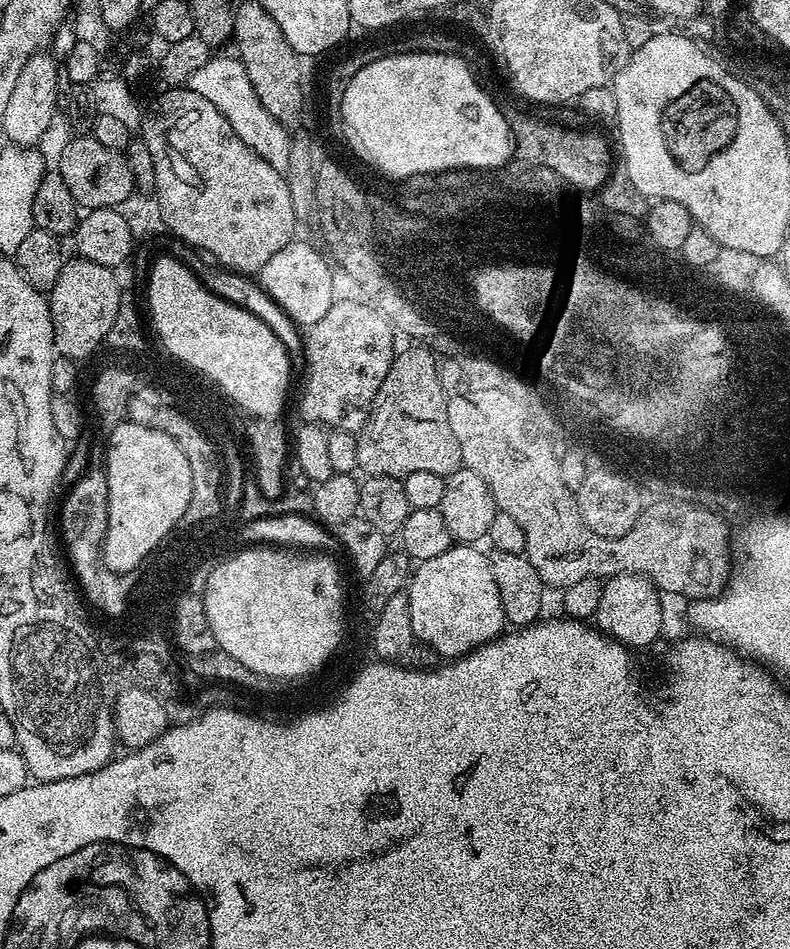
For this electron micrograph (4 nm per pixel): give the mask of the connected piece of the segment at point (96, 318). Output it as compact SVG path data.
M83 258L75 259L69 259L64 263L58 274L58 280L54 282L52 291L47 293L46 299L52 315L56 352L71 360L83 362L96 347L101 347L105 343L110 326L114 323L114 317L118 312L118 290L122 284L121 281L116 281L117 273L113 269Z

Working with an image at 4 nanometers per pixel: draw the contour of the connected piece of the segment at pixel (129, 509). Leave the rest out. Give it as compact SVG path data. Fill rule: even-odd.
M120 422L112 428L108 436L108 457L102 461L108 487L108 521L104 535L104 551L110 557L114 566L121 567L124 572L129 566L136 566L138 558L145 558L150 554L156 541L156 536L168 523L176 521L178 510L184 509L186 503L186 472L190 462L186 454L160 428L151 428L131 422Z

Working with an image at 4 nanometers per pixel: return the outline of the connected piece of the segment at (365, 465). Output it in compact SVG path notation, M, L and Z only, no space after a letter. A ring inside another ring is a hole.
M427 346L397 351L392 365L378 386L378 394L370 405L368 421L357 437L359 471L368 476L402 478L418 470L448 477L462 466L458 438L450 430L446 402L442 394L440 364L433 349Z

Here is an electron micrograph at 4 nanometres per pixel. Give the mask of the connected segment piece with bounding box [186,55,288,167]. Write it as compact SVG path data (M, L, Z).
M213 55L206 62L206 66L201 66L198 70L194 70L194 74L190 74L186 86L194 94L202 94L202 98L206 98L206 102L213 104L224 115L226 122L230 122L230 126L236 125L236 129L239 129L248 148L263 153L268 160L272 161L272 164L278 167L284 165L288 152L284 133L276 127L275 121L271 121L267 116L266 108L262 106L255 90L249 87L249 80L246 79L242 68L237 67L235 58L231 55Z

